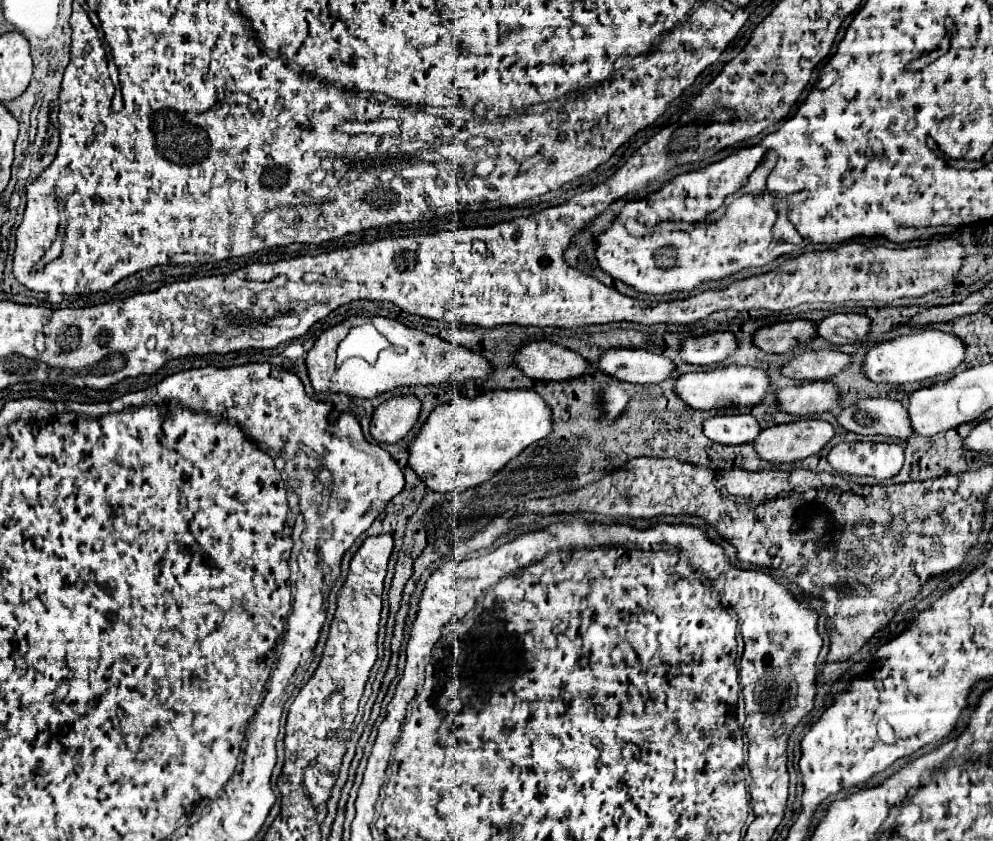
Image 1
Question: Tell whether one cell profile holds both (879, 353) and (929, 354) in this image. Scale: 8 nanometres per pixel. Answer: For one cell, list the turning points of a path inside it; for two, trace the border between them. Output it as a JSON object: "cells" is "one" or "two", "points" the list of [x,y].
{"cells":"one","points":[[904,358]]}

